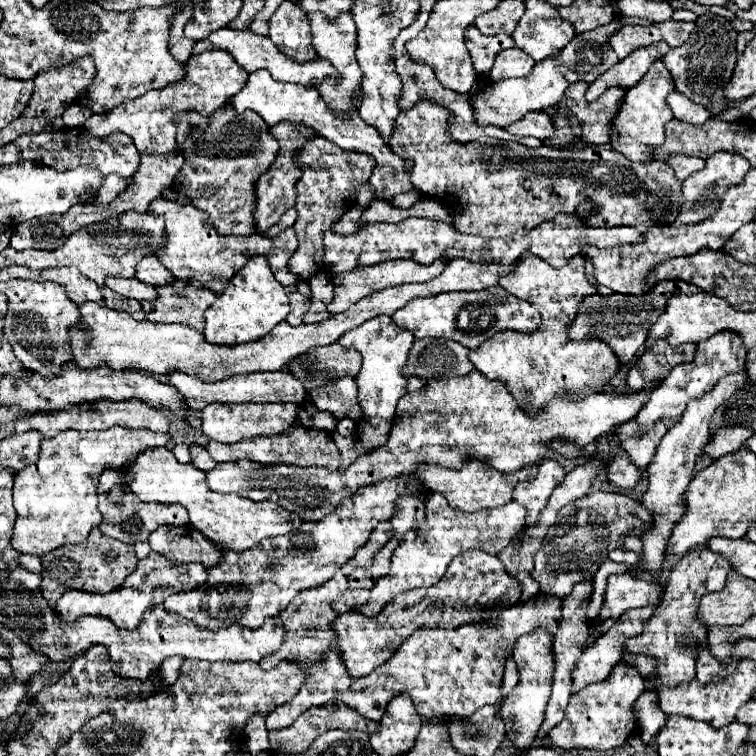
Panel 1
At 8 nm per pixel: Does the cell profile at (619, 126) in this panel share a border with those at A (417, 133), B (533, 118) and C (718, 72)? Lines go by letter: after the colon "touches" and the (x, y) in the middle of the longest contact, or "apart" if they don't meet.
A: touches (626, 156)
B: apart
C: touches (669, 73)

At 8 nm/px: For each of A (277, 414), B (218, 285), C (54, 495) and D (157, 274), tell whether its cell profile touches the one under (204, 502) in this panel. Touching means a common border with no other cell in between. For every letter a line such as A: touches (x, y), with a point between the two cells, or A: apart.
A: apart
B: apart
C: touches (142, 450)
D: apart

